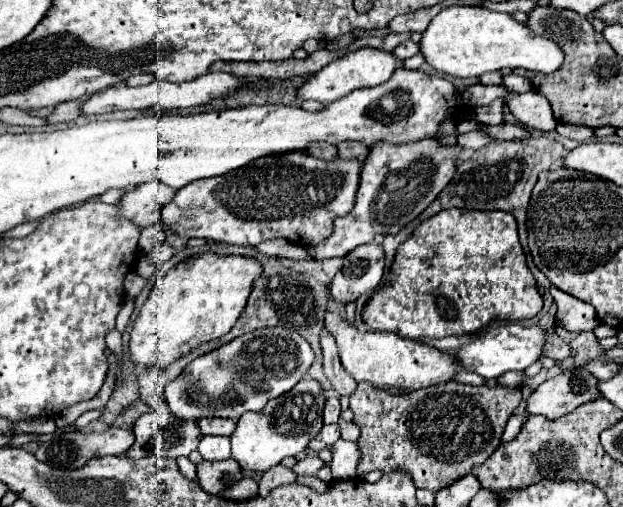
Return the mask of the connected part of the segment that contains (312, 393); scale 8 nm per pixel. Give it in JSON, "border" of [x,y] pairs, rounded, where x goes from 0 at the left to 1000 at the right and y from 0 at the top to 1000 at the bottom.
{"border":[[[485,746],[465,773],[433,789],[433,797],[427,797],[424,809],[388,817],[376,856],[369,860],[372,903],[379,903],[392,927],[424,931],[449,915],[453,903],[475,899],[517,848],[520,793],[523,793],[523,781],[520,781],[517,757],[504,746],[498,750]]]}

